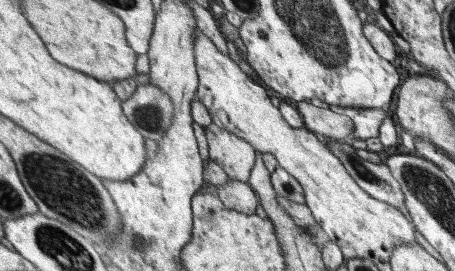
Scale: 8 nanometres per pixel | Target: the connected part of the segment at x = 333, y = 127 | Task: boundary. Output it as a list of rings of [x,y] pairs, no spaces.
[[[307,100],[297,101],[299,113],[303,115],[305,128],[317,135],[327,136],[333,140],[350,142],[353,137],[353,121],[342,115],[341,110],[331,107],[323,109]]]

